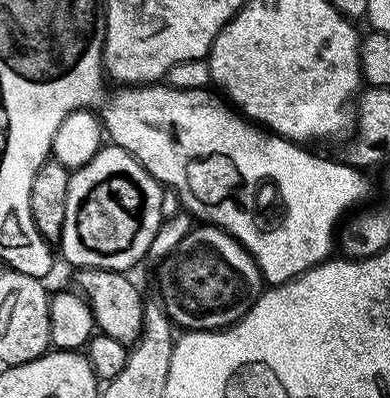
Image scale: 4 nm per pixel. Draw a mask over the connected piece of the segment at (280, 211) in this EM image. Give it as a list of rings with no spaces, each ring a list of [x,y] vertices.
[[[156,82],[146,86],[119,86],[114,90],[116,92],[104,102],[103,112],[101,111],[101,123],[110,143],[121,146],[129,154],[133,154],[133,158],[137,158],[137,162],[141,162],[141,166],[145,166],[145,170],[149,170],[149,174],[153,174],[153,178],[158,180],[164,189],[174,190],[179,196],[182,211],[190,213],[196,221],[214,224],[223,232],[229,233],[257,262],[257,266],[263,271],[264,281],[268,285],[288,284],[302,272],[307,272],[316,264],[321,264],[328,259],[332,255],[331,247],[333,249],[336,247],[337,229],[341,221],[352,210],[358,209],[362,205],[359,203],[367,196],[367,180],[363,177],[366,175],[360,169],[346,162],[338,164],[335,160],[326,160],[325,157],[310,152],[307,149],[310,147],[302,143],[286,140],[284,136],[274,135],[256,126],[252,121],[240,115],[226,99],[218,95],[215,97],[207,88],[172,88],[166,83]]]

